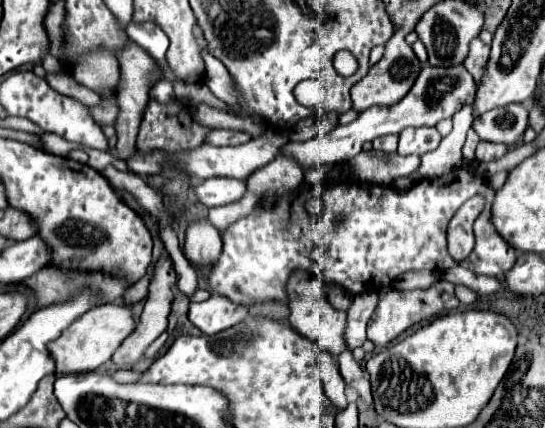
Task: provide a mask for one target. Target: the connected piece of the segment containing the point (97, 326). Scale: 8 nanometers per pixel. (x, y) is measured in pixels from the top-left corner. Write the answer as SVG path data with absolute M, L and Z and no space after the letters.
M105 303L101 307L95 307L93 311L87 311L85 315L79 315L75 323L61 335L61 339L53 341L53 359L57 363L57 373L86 373L101 367L101 364L109 361L117 347L135 331L137 321L133 317L133 311L129 305L115 305Z

